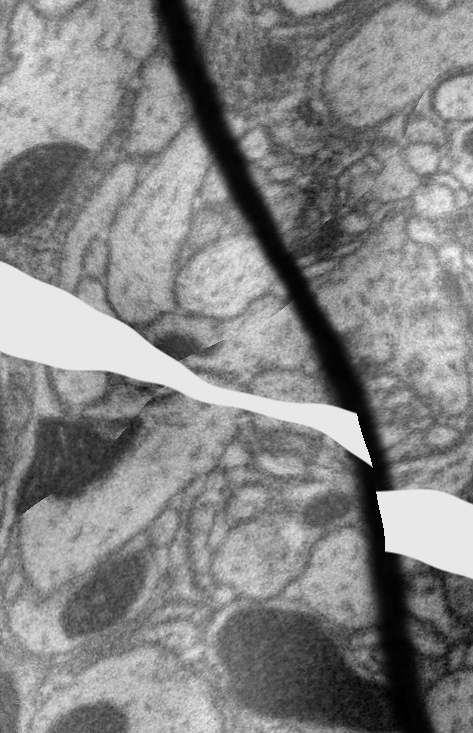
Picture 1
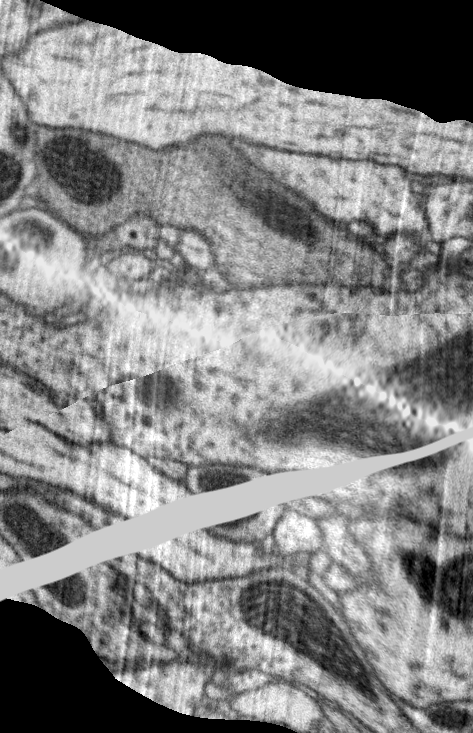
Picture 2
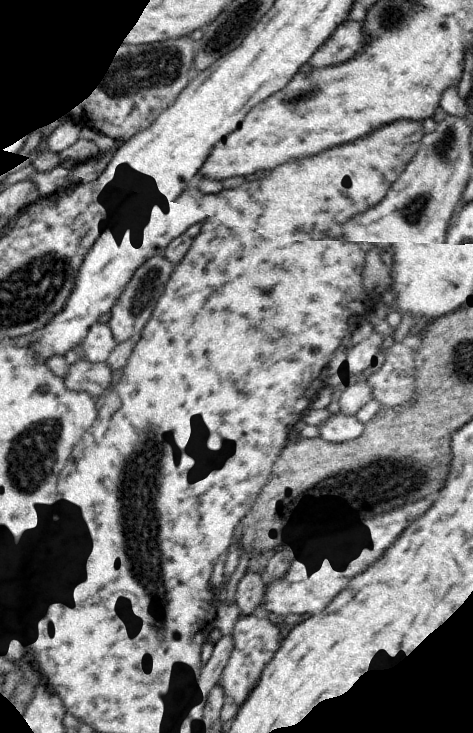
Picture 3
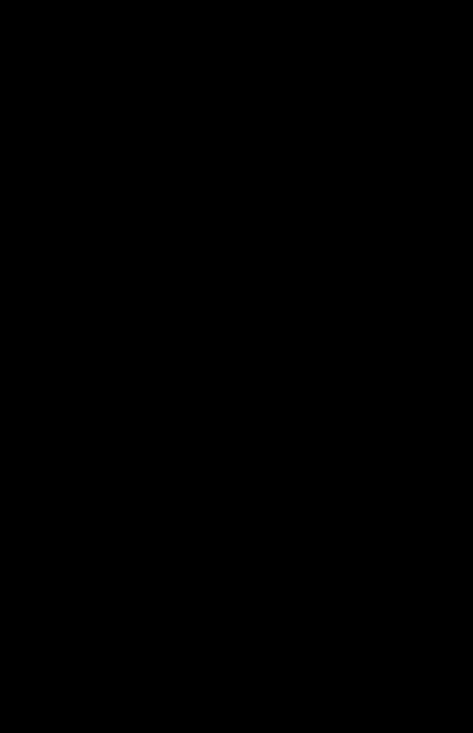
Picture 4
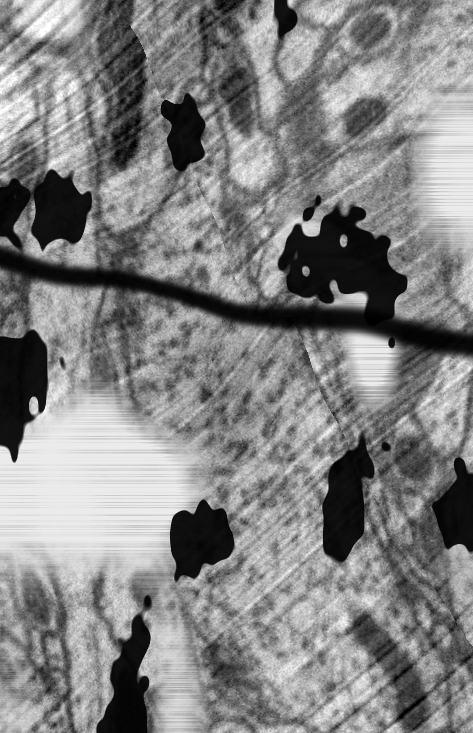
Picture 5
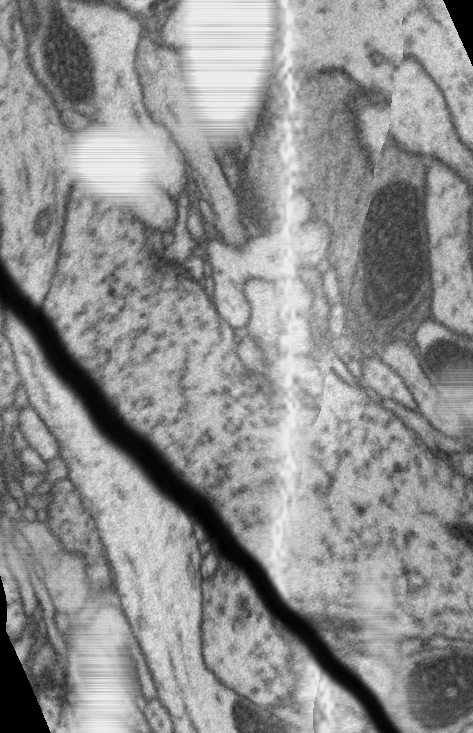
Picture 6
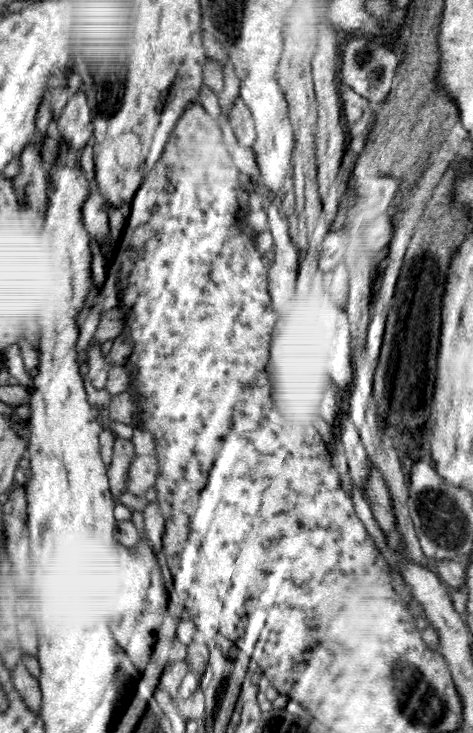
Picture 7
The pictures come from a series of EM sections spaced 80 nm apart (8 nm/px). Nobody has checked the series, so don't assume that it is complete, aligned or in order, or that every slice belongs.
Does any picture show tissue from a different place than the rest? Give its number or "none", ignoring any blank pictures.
1

